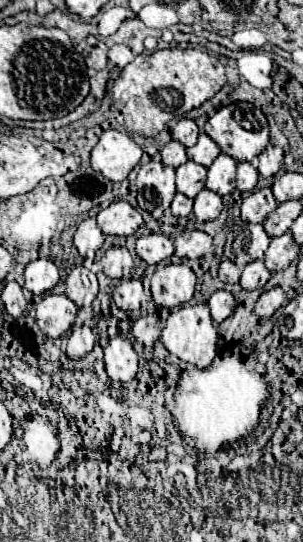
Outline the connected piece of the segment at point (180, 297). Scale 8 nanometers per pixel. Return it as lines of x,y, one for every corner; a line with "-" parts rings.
183,263
157,265
151,279
153,301
161,307
177,307
191,301
197,287
197,275

